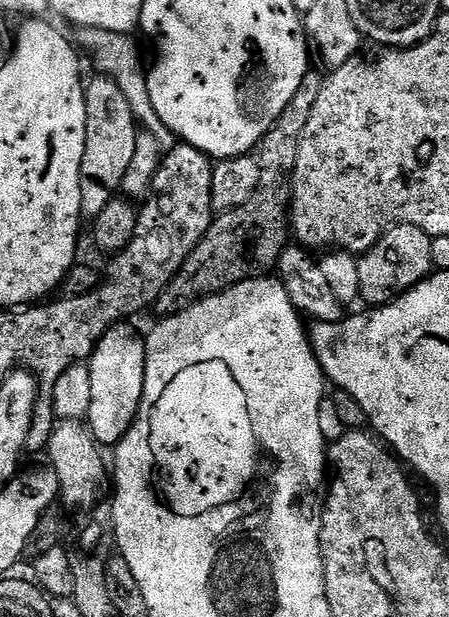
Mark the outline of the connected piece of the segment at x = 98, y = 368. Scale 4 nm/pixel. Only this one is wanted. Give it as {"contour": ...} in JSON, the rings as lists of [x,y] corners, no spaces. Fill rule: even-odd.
{"contour":[[[124,322],[115,324],[101,338],[101,342],[95,348],[95,353],[89,361],[91,365],[91,377],[93,378],[93,402],[89,406],[85,423],[91,430],[91,437],[100,446],[114,446],[125,438],[127,431],[133,426],[133,422],[139,413],[143,387],[145,386],[145,362],[147,361],[147,346],[144,337],[134,328],[134,323]]]}

